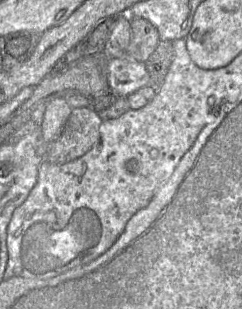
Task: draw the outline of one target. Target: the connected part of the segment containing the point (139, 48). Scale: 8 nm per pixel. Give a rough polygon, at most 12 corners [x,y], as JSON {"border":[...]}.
{"border":[[132,18],[126,55],[145,63],[160,41],[149,21]]}

